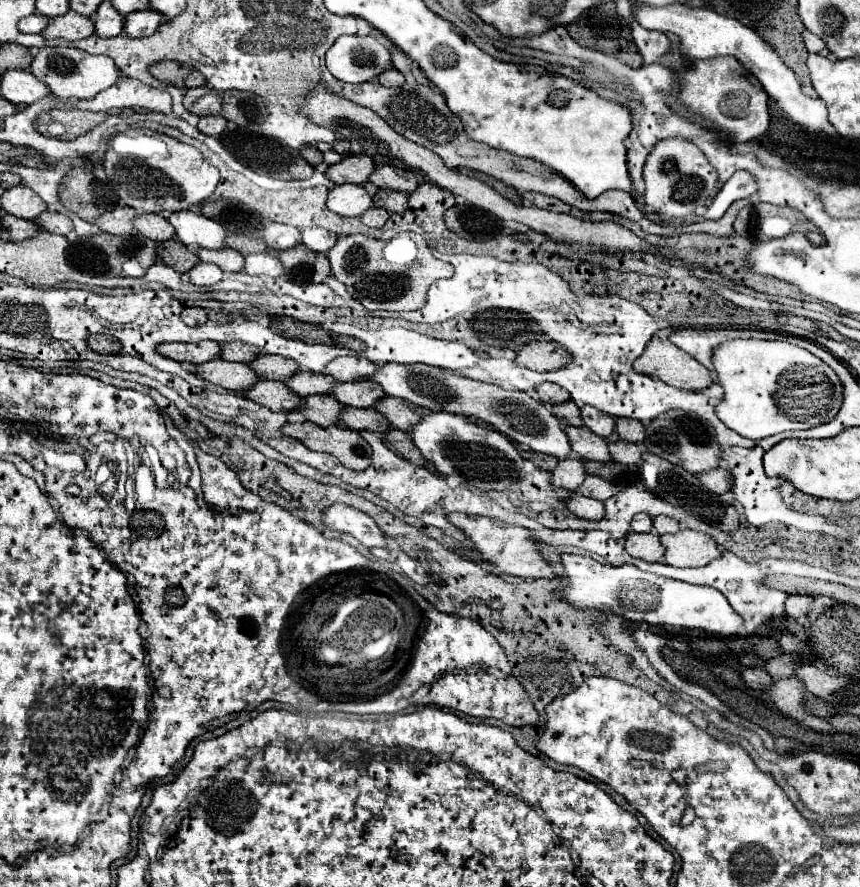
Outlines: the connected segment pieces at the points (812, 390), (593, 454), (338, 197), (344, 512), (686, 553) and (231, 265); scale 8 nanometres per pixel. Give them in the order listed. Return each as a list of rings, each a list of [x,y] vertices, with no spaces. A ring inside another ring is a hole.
[[[730,339],[714,349],[712,365],[716,381],[724,389],[724,399],[716,405],[716,417],[748,439],[828,423],[842,405],[842,385],[836,373],[806,349],[790,343]]]
[[[566,427],[564,429],[572,449],[582,455],[584,459],[590,461],[610,461],[610,451],[608,451],[608,443],[606,439],[598,437],[596,433],[592,433],[586,427]]]
[[[336,185],[328,193],[328,209],[344,217],[360,217],[372,207],[372,197],[360,185]]]
[[[336,503],[332,507],[322,509],[322,525],[340,531],[340,533],[350,533],[354,535],[364,547],[386,547],[386,535],[380,531],[380,527],[370,519],[366,513],[350,507]]]
[[[678,531],[674,535],[662,535],[666,547],[666,563],[672,567],[704,567],[712,559],[720,559],[720,547],[716,541],[700,531]]]
[[[230,247],[220,249],[220,251],[200,249],[200,251],[198,251],[198,257],[200,257],[200,261],[206,261],[206,263],[214,263],[214,265],[218,265],[222,271],[232,271],[232,273],[242,271],[244,255],[240,255],[238,251],[234,251],[234,249],[230,249]]]

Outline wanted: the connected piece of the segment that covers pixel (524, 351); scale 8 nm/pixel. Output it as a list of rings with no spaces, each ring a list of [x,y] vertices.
[[[532,341],[516,351],[516,363],[534,371],[554,371],[568,363],[568,353],[552,341]]]

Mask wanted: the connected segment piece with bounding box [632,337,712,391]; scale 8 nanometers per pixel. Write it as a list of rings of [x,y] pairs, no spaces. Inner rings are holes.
[[[652,337],[644,353],[632,363],[636,373],[656,377],[684,391],[700,391],[712,385],[710,371],[668,339]]]

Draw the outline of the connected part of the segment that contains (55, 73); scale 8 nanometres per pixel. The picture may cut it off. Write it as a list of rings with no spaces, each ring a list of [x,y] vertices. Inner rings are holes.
[[[42,47],[30,65],[30,73],[34,73],[42,83],[50,87],[50,91],[62,99],[76,97],[76,99],[90,99],[102,89],[112,87],[120,77],[120,69],[110,57],[104,55],[90,55],[76,47]]]

